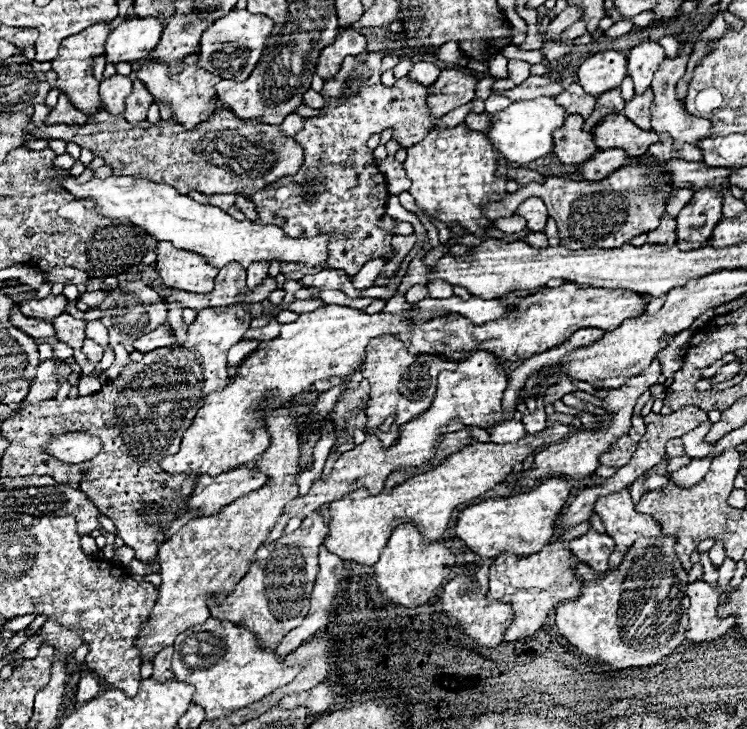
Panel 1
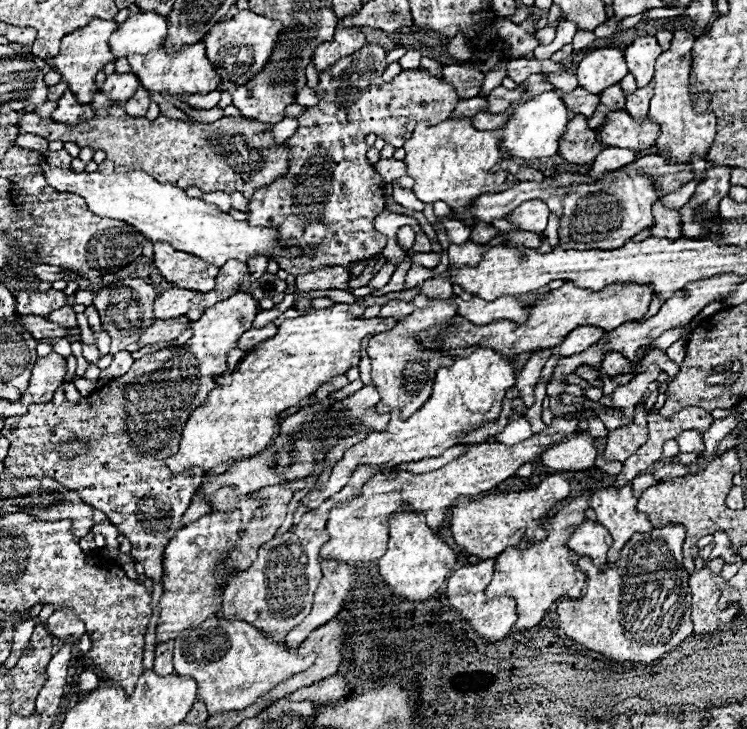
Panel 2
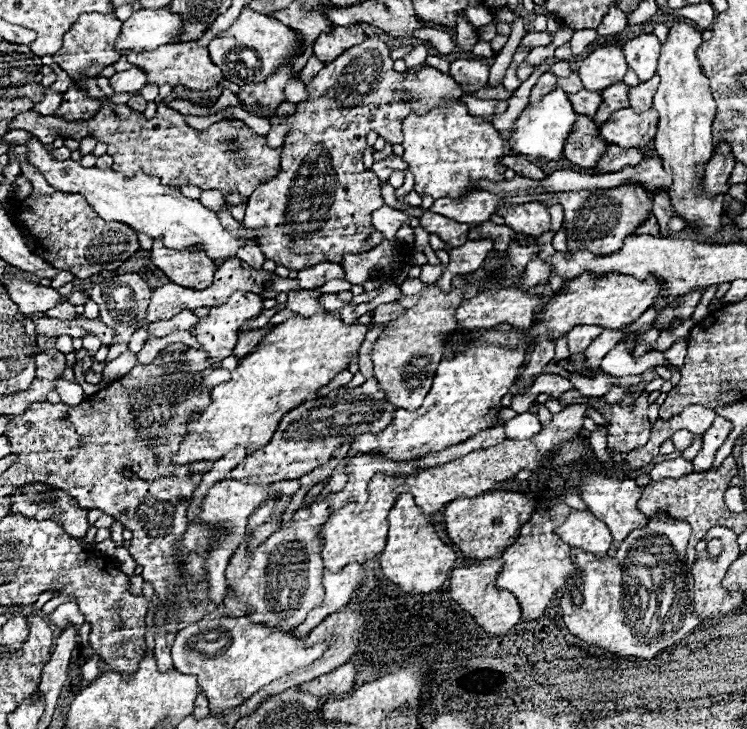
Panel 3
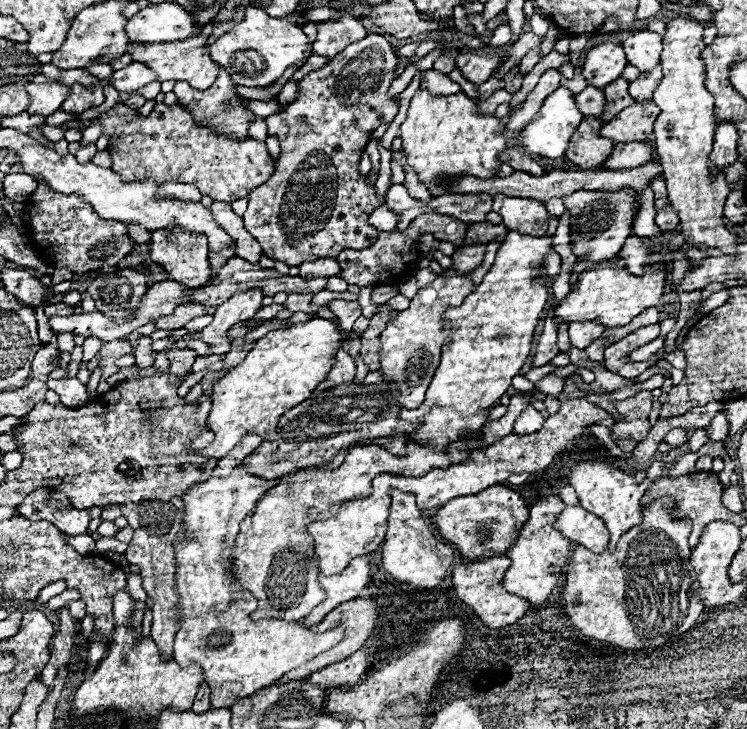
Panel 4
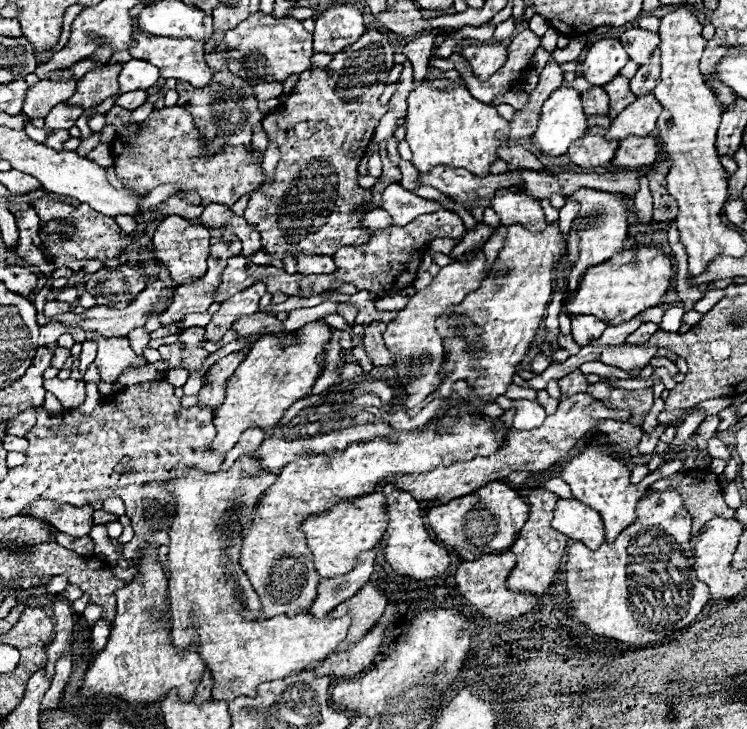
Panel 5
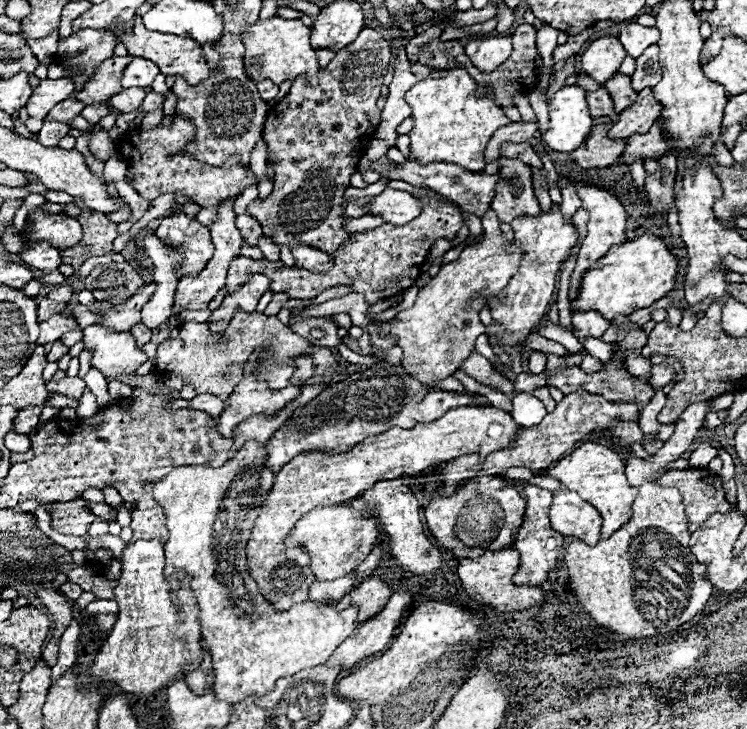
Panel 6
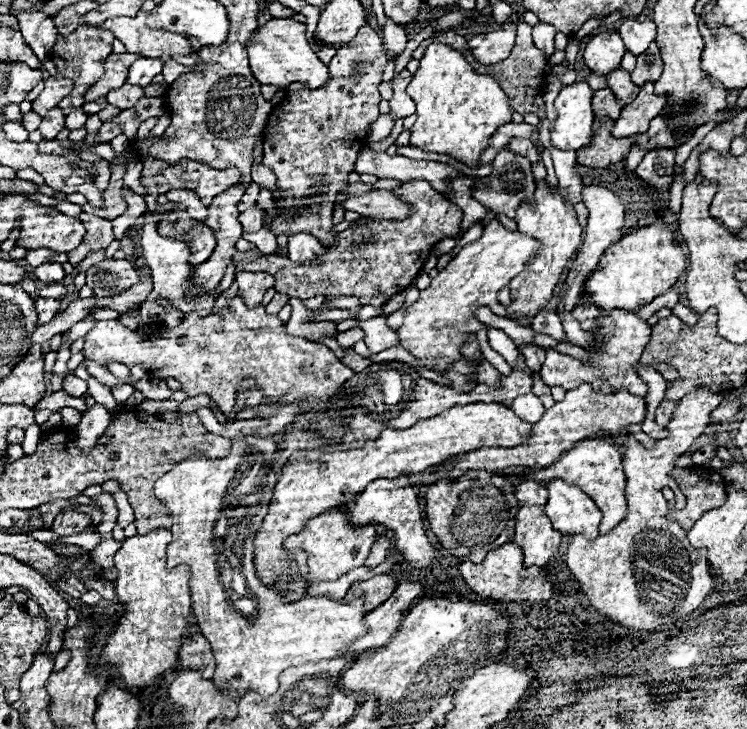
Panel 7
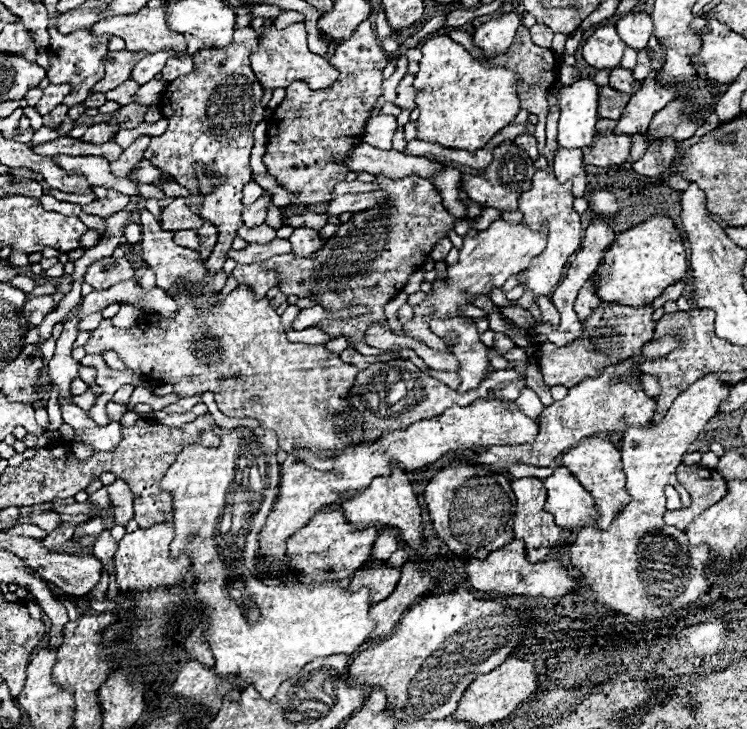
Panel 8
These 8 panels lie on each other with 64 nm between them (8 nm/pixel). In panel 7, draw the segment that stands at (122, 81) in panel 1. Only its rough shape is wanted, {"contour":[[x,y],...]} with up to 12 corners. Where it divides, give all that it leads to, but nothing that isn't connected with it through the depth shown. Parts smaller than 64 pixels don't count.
{"contour":[[140,58],[130,66],[128,84],[148,86],[162,72],[162,60]]}

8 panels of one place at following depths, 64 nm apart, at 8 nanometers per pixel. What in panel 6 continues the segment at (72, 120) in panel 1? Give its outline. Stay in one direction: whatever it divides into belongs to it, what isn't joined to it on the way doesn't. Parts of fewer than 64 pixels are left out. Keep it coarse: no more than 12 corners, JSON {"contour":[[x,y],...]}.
{"contour":[[112,56],[76,94],[84,104],[106,102],[122,90],[120,78],[134,60]]}

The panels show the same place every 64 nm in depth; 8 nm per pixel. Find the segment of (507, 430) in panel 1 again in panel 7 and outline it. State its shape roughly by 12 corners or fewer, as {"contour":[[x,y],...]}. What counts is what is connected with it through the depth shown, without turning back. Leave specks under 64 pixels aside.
{"contour":[[532,392],[518,396],[512,410],[534,424],[546,408]]}

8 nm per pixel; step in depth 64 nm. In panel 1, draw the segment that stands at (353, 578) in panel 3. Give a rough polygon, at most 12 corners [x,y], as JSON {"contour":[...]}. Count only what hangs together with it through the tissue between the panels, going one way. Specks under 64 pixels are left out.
{"contour":[[324,546],[304,622],[276,648],[288,656],[328,624],[344,564]]}

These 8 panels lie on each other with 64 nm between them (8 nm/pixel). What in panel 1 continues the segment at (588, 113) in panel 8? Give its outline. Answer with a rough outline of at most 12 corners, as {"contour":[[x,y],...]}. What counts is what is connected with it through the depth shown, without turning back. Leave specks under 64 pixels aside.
{"contour":[[554,96],[492,114],[486,132],[516,166],[554,150],[566,110]]}

